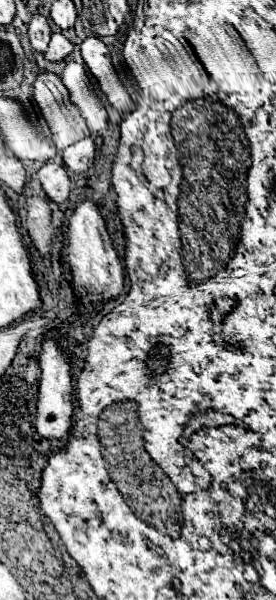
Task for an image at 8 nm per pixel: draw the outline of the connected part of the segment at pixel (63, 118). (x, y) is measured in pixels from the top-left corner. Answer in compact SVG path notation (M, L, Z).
M40 74L34 82L34 100L52 132L56 148L62 152L70 144L90 136L86 122L78 116L78 108L70 104L66 86L56 74Z

